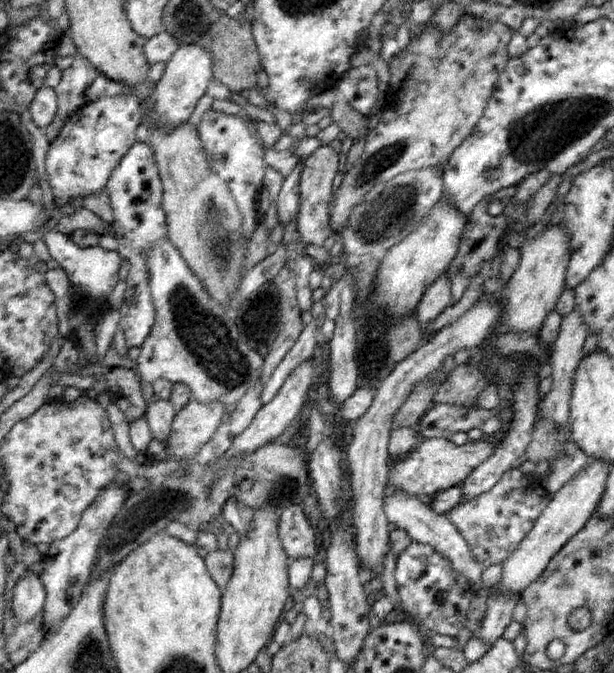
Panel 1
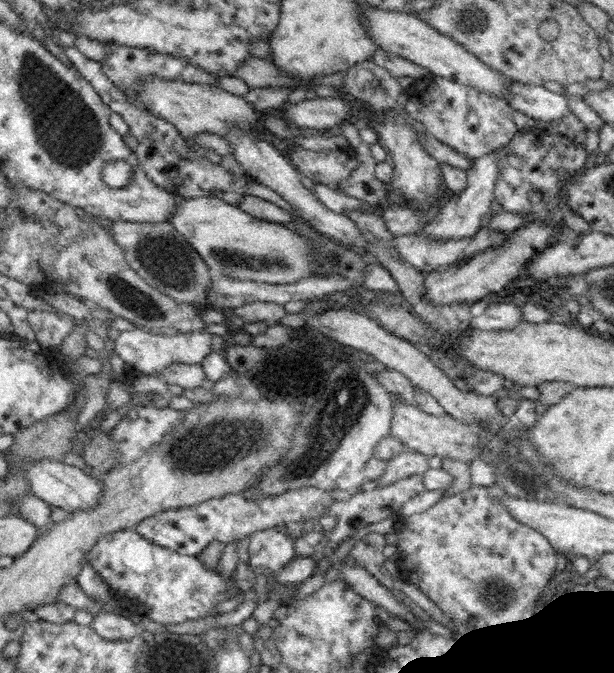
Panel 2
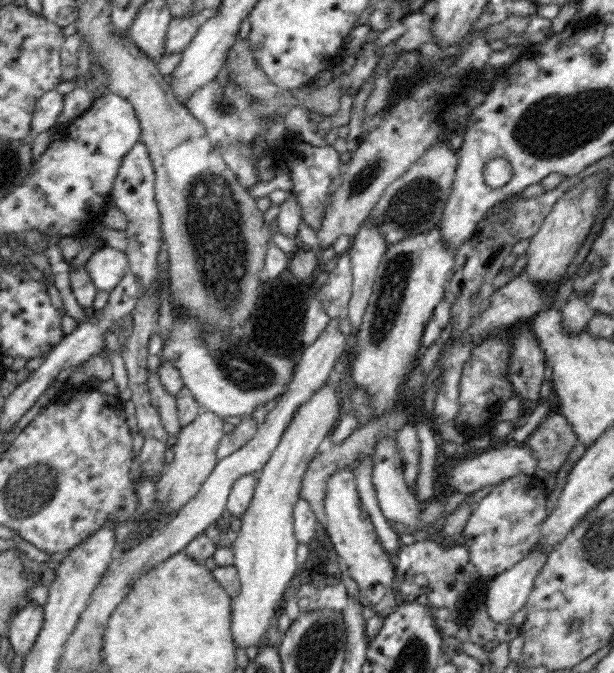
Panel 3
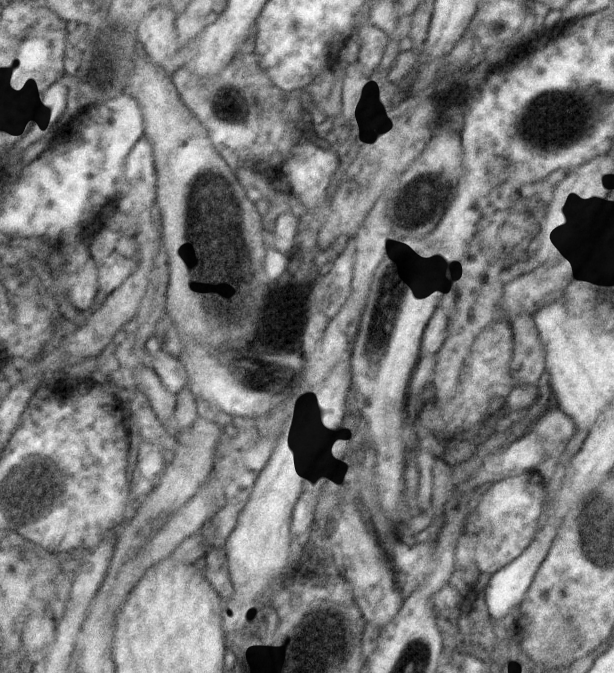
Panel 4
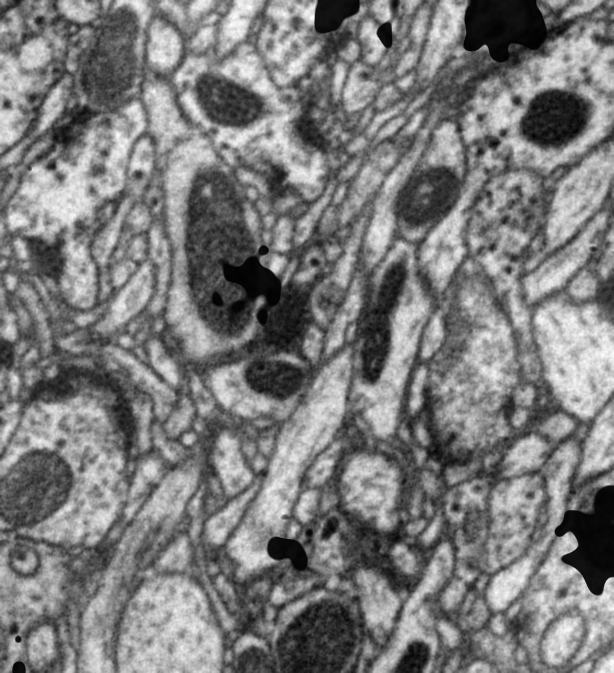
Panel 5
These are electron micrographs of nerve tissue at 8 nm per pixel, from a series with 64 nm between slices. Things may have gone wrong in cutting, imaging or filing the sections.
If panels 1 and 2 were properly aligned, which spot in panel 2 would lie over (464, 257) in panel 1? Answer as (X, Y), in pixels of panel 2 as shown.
(205, 188)

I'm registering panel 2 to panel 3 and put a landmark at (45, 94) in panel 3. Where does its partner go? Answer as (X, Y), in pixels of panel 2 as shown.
(96, 629)

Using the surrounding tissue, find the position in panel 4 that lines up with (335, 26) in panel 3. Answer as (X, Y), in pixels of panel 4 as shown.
(338, 27)

